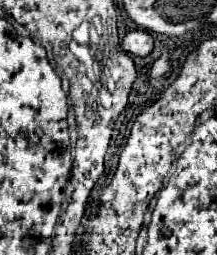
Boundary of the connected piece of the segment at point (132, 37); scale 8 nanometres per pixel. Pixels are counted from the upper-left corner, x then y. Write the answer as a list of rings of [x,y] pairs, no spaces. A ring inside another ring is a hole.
[[[131,30],[121,40],[121,50],[133,56],[147,56],[153,50],[153,38],[147,30]]]

